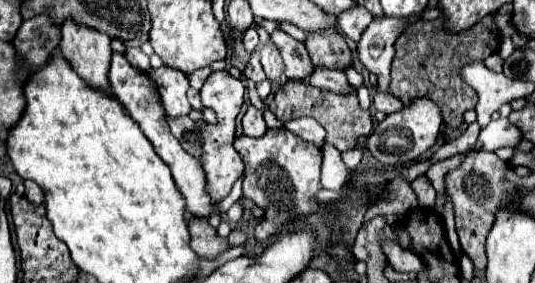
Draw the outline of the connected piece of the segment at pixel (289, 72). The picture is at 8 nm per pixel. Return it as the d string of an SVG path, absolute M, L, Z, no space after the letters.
M274 30L270 38L282 52L284 66L286 66L284 68L286 80L306 80L314 70L314 64L310 62L306 46L282 30Z

